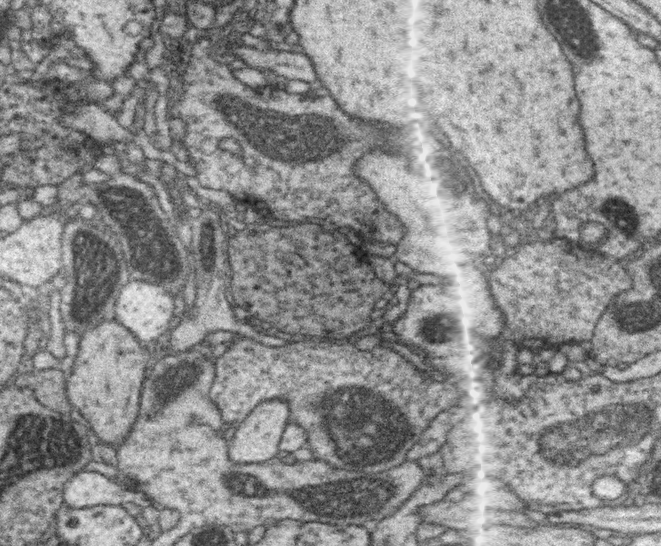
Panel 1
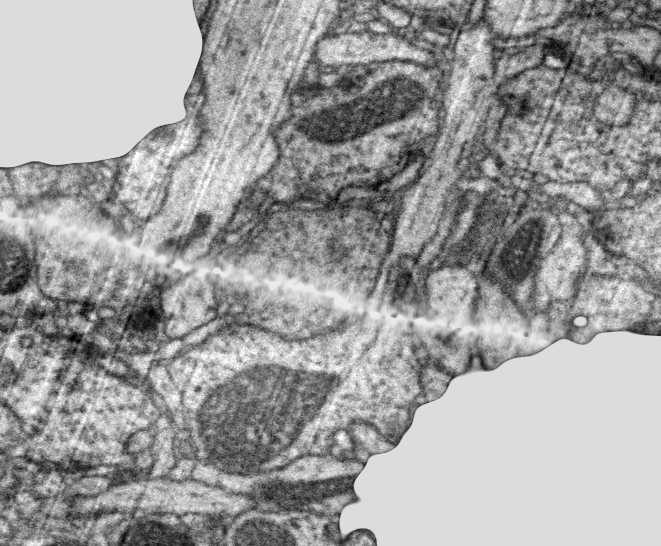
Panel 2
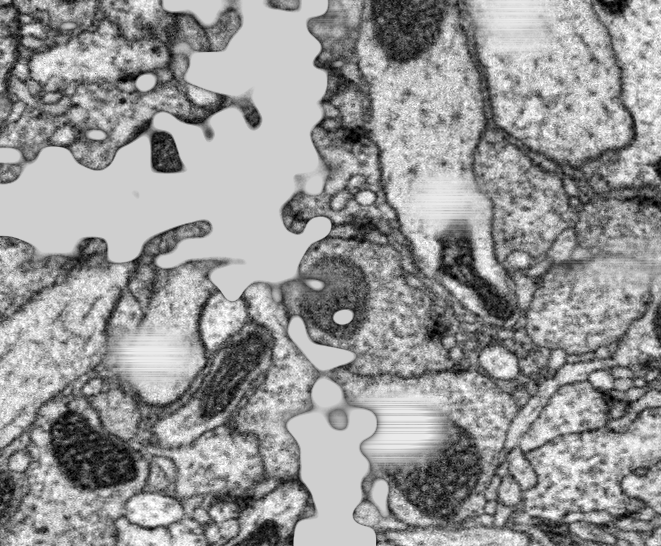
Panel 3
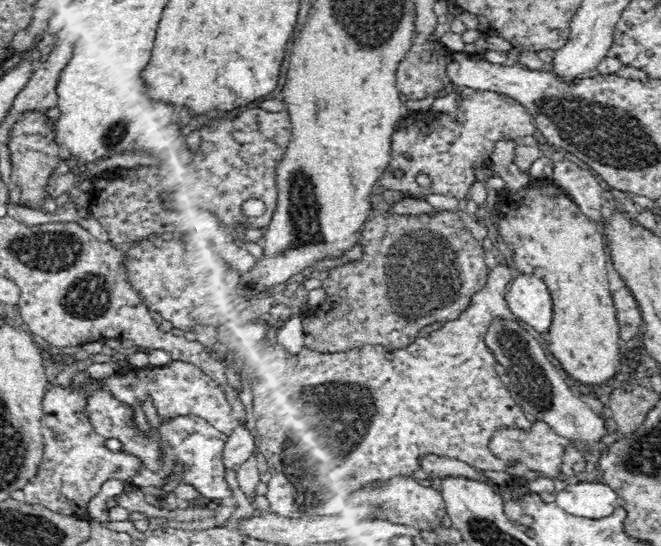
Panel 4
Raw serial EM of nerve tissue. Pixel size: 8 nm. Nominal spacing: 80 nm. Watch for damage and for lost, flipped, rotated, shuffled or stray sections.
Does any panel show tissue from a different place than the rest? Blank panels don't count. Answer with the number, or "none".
none

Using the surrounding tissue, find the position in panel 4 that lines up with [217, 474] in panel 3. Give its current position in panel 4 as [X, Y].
[526, 460]

